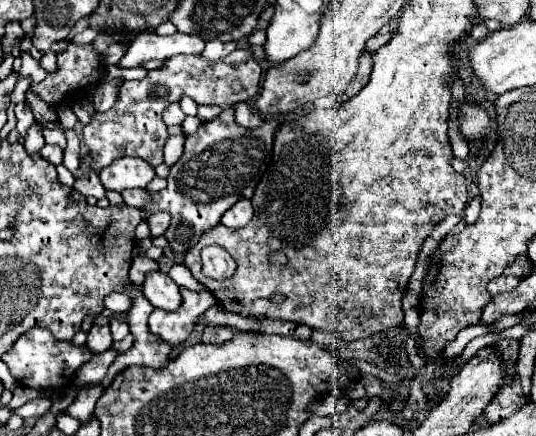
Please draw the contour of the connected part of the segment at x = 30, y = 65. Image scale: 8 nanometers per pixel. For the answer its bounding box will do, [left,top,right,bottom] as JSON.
[19,52,47,84]

